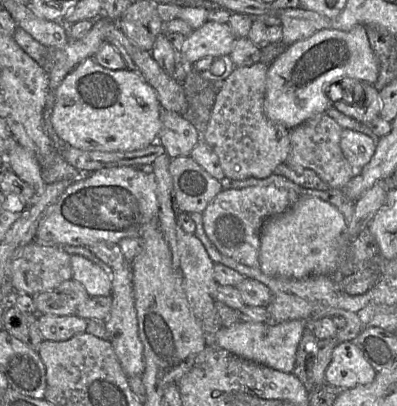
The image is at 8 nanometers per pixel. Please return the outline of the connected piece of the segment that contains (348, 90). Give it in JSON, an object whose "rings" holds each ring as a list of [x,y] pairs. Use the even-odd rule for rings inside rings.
{"rings":[[[344,78],[333,87],[332,103],[338,111],[361,123],[368,123],[380,116],[379,91],[373,84]]]}

